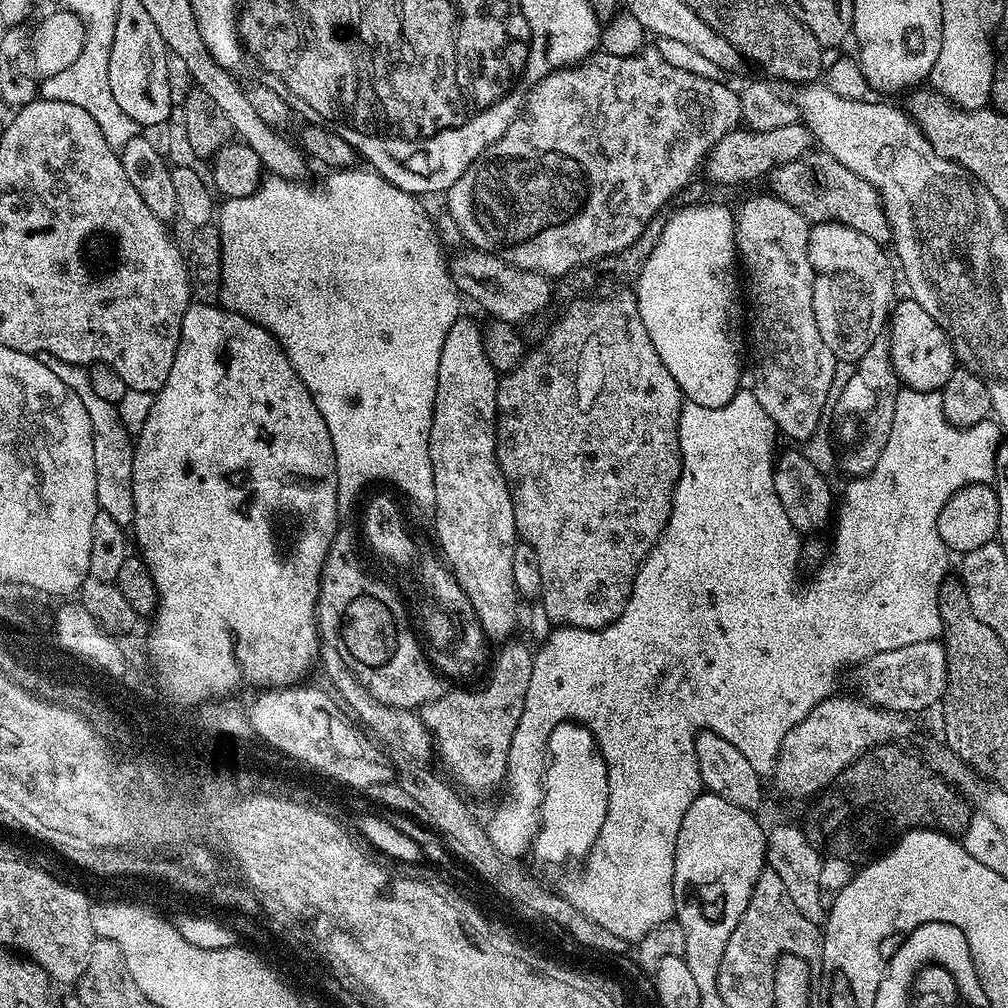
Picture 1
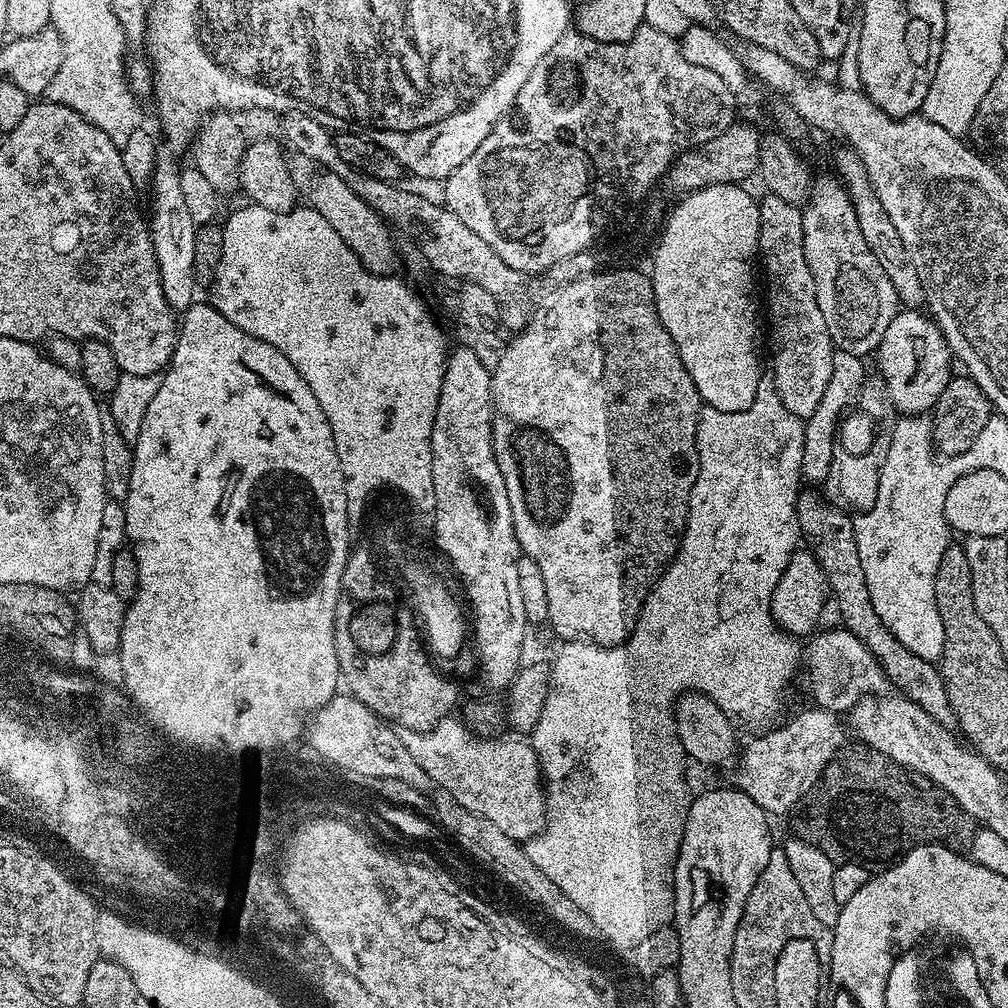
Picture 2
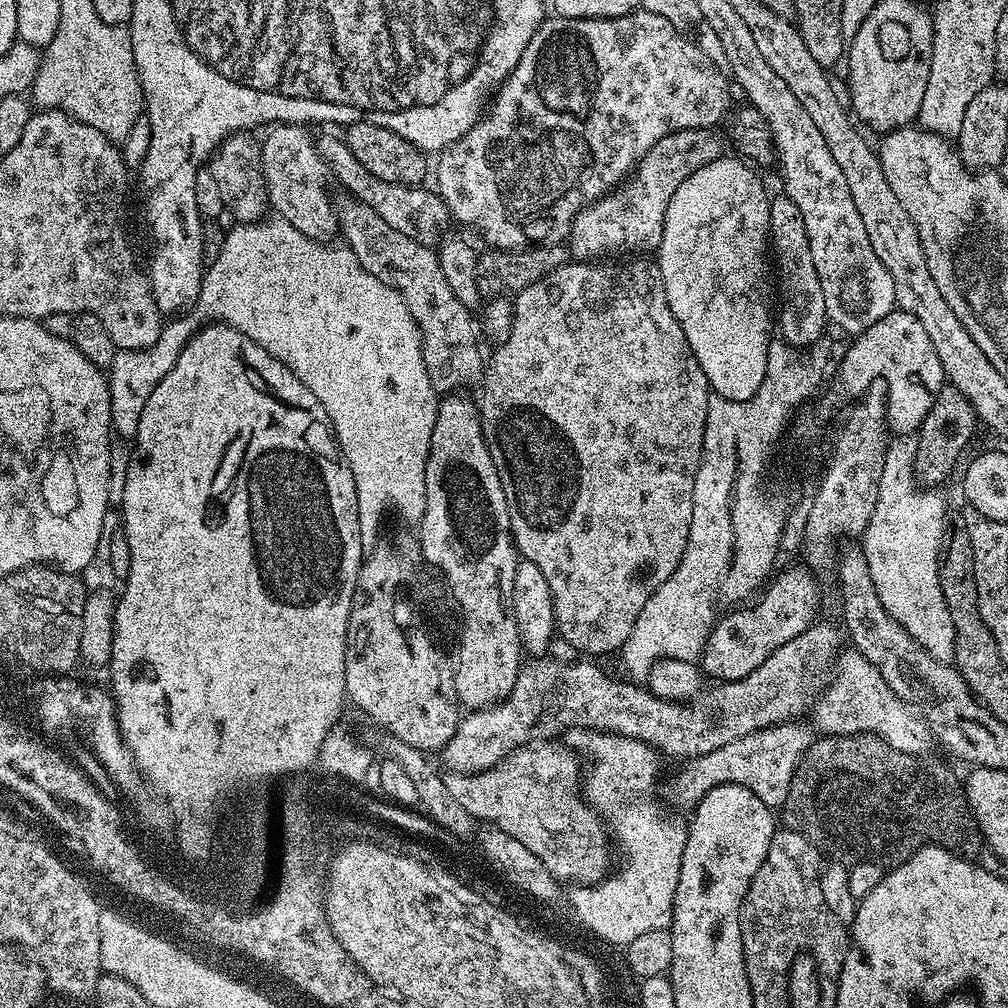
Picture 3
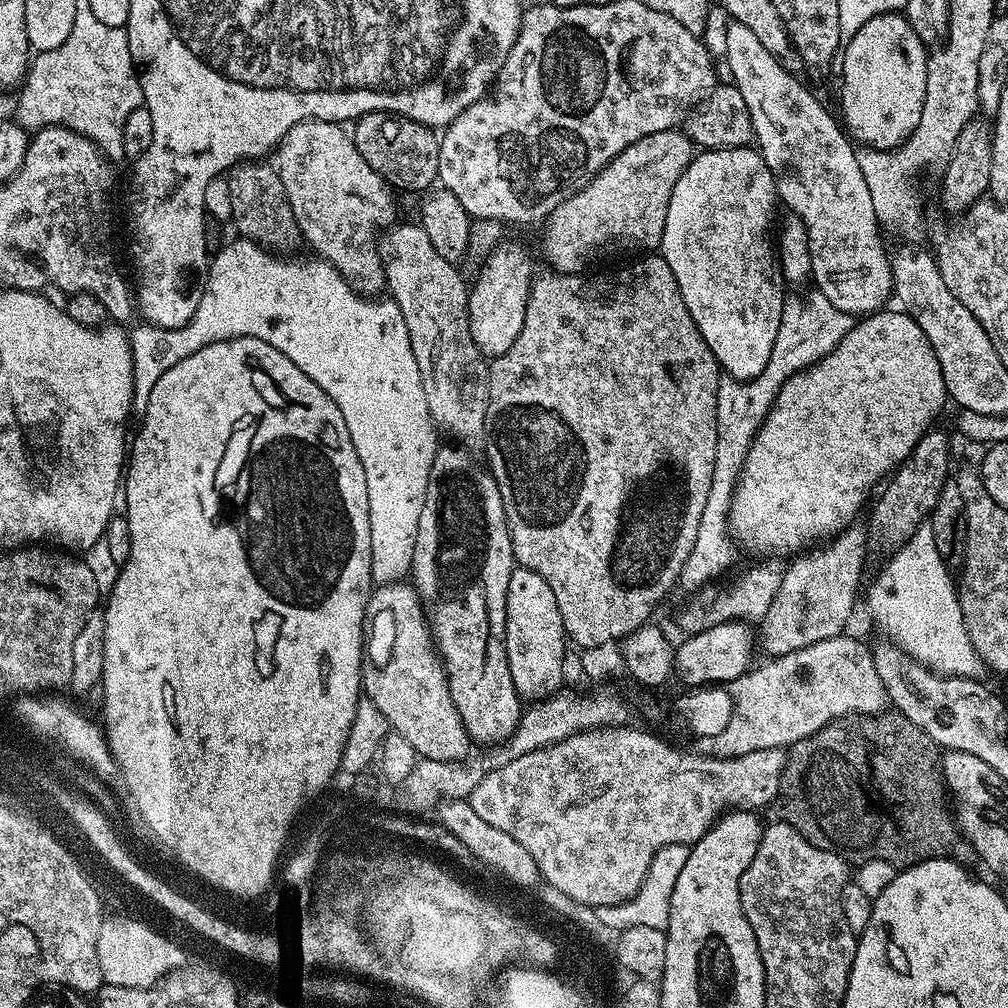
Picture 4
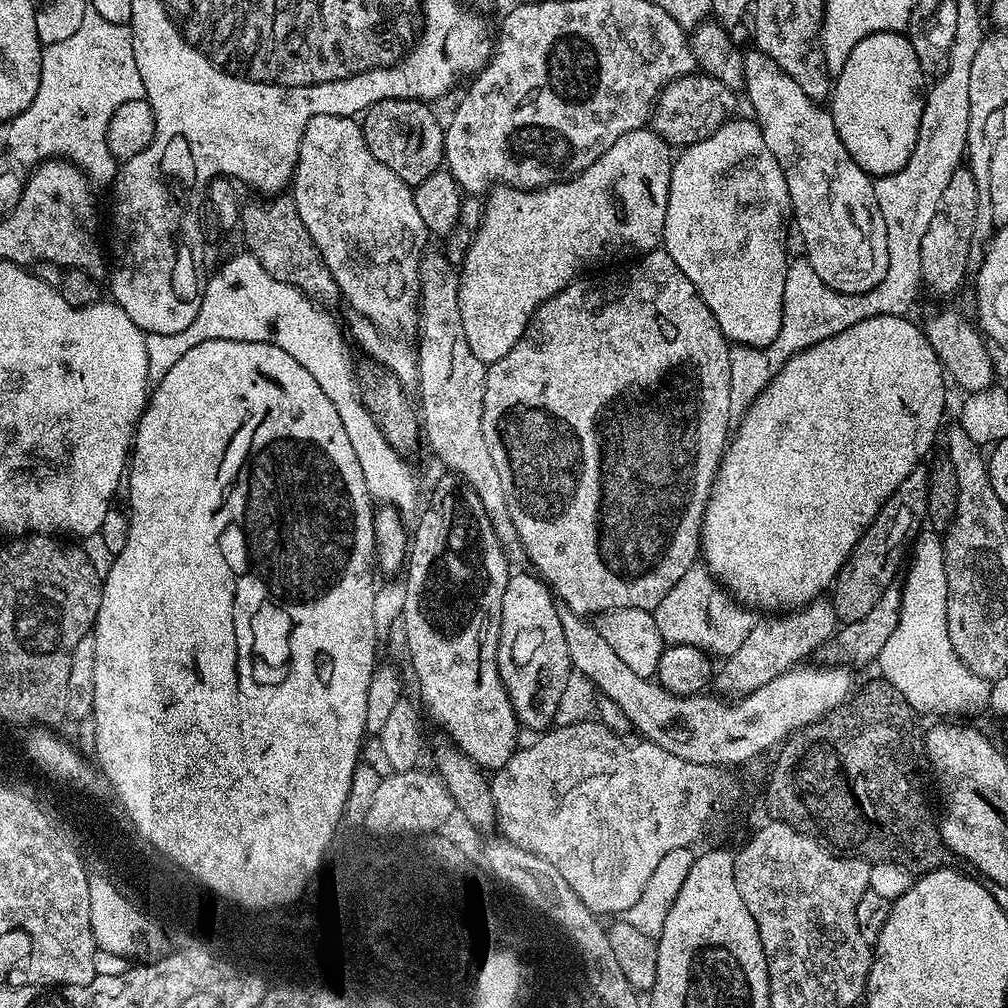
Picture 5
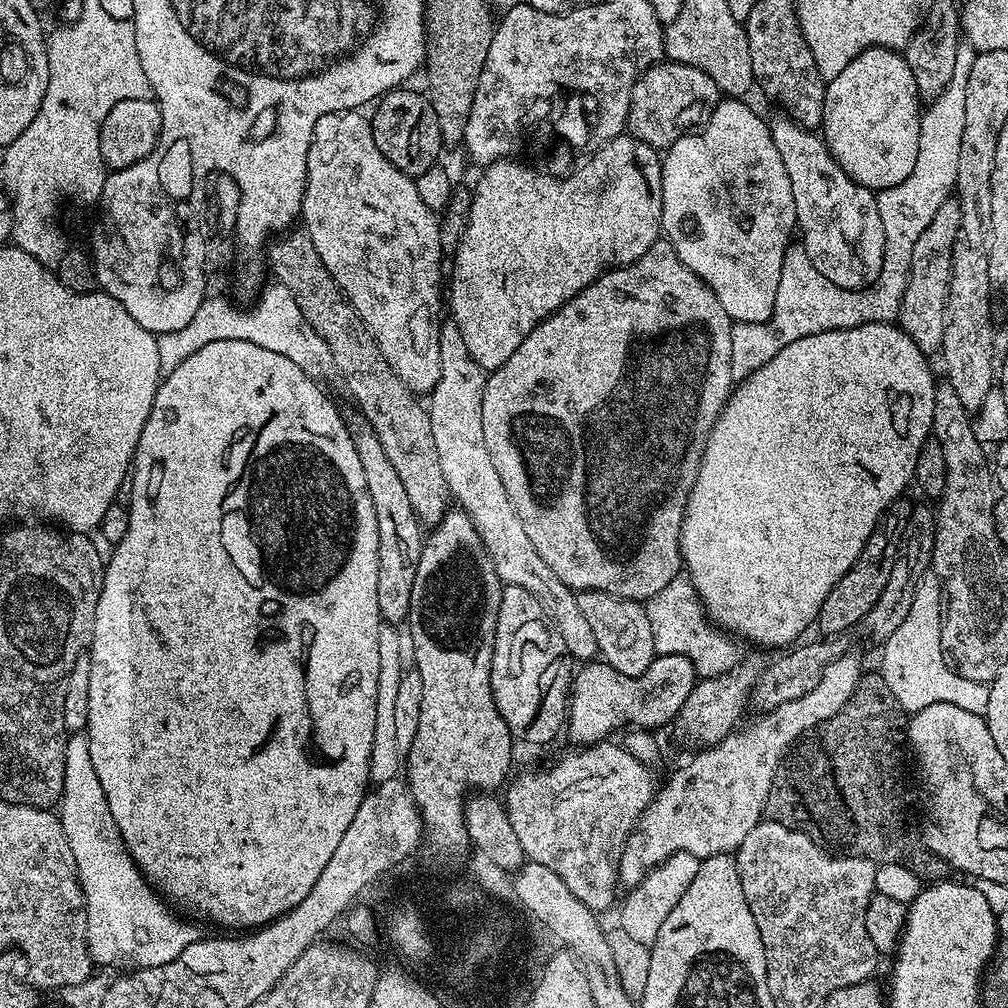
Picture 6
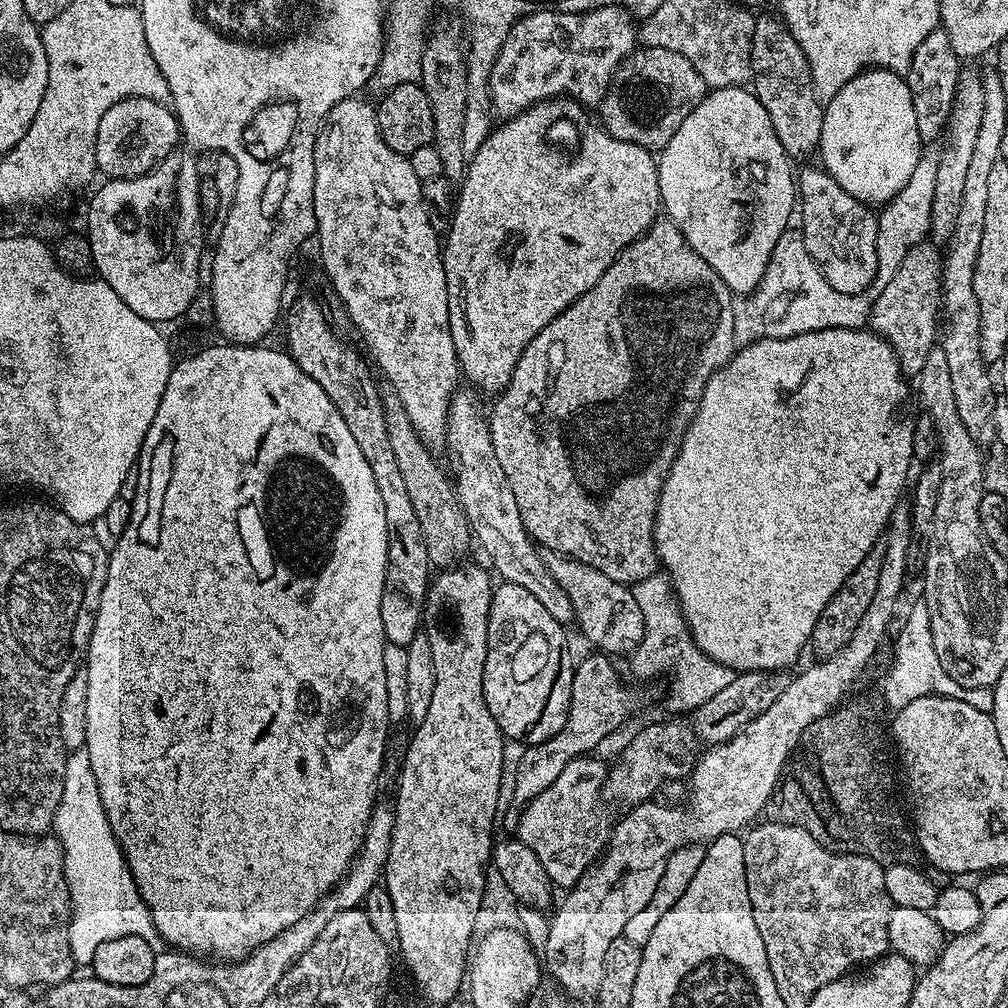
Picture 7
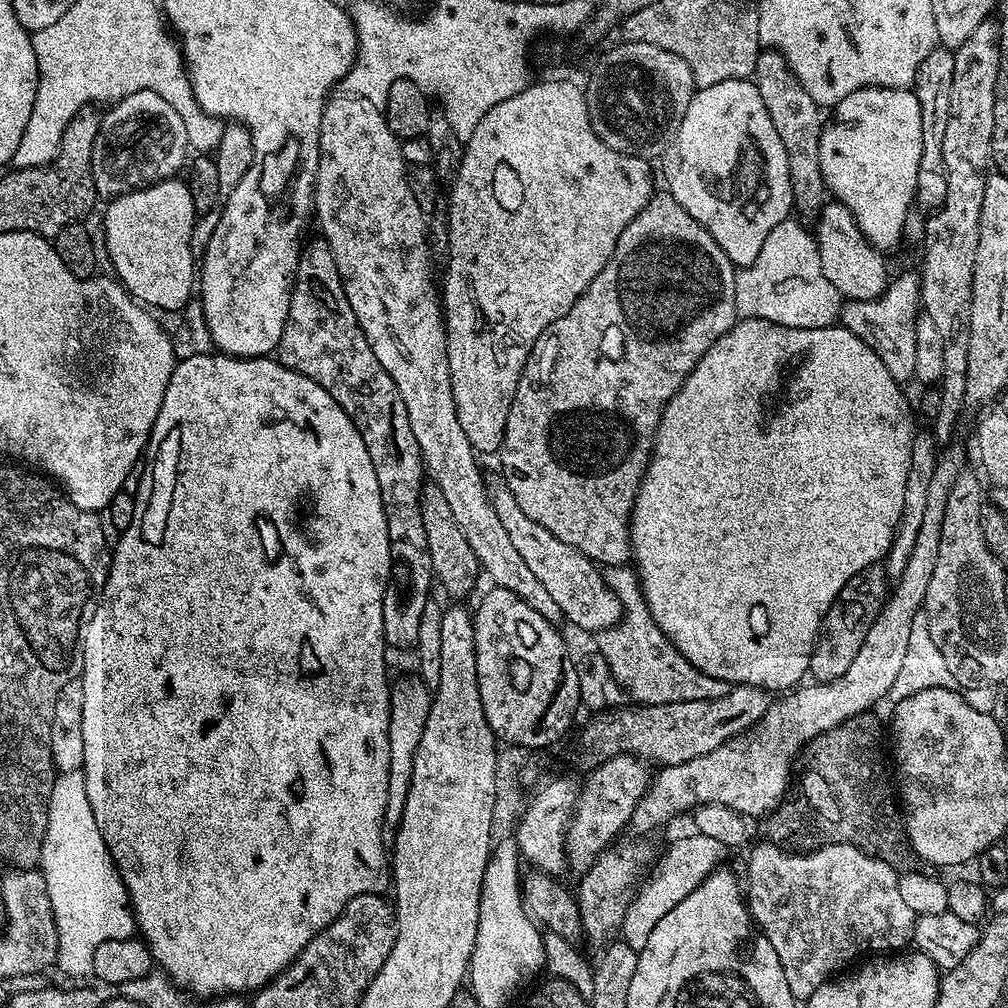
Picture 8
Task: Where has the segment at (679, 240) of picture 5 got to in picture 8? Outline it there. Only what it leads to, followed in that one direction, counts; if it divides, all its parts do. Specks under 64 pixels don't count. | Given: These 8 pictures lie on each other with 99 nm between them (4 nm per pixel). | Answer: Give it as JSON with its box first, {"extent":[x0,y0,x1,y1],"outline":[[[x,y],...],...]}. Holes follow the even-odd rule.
{"extent":[662,79,793,266],"outline":[[[751,79],[727,80],[718,82],[714,86],[697,88],[690,98],[690,106],[686,106],[686,115],[682,118],[682,126],[678,126],[671,146],[664,151],[662,163],[664,163],[664,180],[668,183],[667,195],[676,199],[678,206],[682,206],[682,210],[686,210],[686,214],[690,214],[690,218],[698,221],[712,235],[714,242],[718,242],[718,246],[722,246],[722,250],[726,250],[730,262],[734,265],[743,266],[754,262],[754,258],[758,258],[758,250],[762,250],[762,242],[766,242],[767,236],[770,235],[770,230],[774,230],[774,226],[778,226],[778,222],[787,220],[793,215],[790,170],[786,162],[786,149],[782,147],[782,138],[778,138],[778,130],[774,130],[774,122],[770,122],[770,114],[766,114],[766,102],[762,102],[762,94],[758,94],[755,83]]]}

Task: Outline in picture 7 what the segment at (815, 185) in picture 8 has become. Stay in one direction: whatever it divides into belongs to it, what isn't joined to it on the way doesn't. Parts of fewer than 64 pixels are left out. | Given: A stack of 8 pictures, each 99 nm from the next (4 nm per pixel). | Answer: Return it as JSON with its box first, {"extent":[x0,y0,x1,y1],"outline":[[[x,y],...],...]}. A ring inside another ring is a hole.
{"extent":[750,15,824,162],"outline":[[[779,15],[756,16],[750,66],[751,91],[755,92],[758,102],[766,106],[766,114],[770,114],[770,123],[774,125],[774,134],[778,134],[778,142],[782,142],[782,150],[786,150],[786,154],[796,162],[811,152],[813,155],[822,138],[824,104],[814,90],[810,62],[806,54],[802,54],[802,46],[798,46],[794,34],[790,34]]]}

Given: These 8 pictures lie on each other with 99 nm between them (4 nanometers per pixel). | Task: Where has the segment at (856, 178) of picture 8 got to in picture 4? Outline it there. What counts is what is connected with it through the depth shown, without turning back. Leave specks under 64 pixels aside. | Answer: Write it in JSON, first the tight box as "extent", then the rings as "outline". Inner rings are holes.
{"extent":[838,12,929,150],"outline":[[[900,12],[870,18],[862,30],[847,37],[838,64],[839,115],[847,135],[857,145],[873,150],[895,150],[910,138],[914,126],[918,126],[918,118],[922,118],[929,55],[929,49],[914,34],[908,17]]]}

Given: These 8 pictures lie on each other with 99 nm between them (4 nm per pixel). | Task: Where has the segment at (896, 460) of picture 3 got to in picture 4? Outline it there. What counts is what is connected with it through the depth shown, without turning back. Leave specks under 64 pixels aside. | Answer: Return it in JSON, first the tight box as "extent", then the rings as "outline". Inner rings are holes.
{"extent":[872,527,986,681],"outline":[[[931,527],[917,528],[916,532],[889,556],[892,557],[885,562],[880,577],[872,584],[872,592],[876,595],[876,616],[884,620],[885,630],[892,635],[889,637],[894,638],[894,643],[905,654],[914,657],[932,672],[939,672],[942,676],[965,676],[971,680],[983,681],[986,675],[984,663],[974,650],[970,636],[966,634],[958,588],[954,583],[953,573],[944,563],[942,554],[938,554],[938,546],[934,546]]]}

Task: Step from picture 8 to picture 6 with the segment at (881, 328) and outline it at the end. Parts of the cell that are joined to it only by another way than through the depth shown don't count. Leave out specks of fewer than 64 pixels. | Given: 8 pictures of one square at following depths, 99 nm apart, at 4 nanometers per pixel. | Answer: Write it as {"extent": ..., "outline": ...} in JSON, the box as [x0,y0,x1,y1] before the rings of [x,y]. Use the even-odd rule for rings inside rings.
{"extent":[898,198,962,358],"outline":[[[950,198],[942,202],[942,206],[938,206],[930,226],[926,226],[926,230],[914,245],[914,254],[910,262],[910,278],[900,303],[898,327],[906,334],[910,334],[918,350],[922,350],[929,358],[935,357],[935,352],[937,355],[942,349],[950,266],[954,254],[954,238],[958,238],[958,226],[962,226],[960,201]]]}

